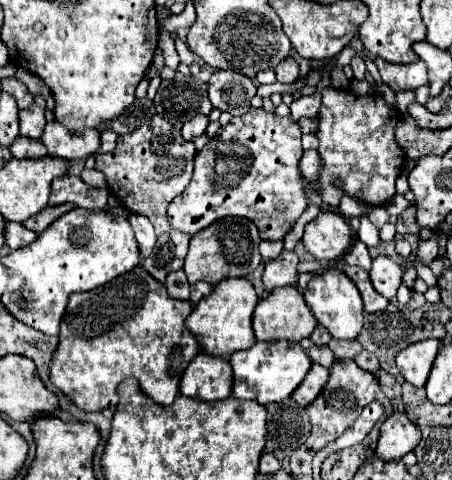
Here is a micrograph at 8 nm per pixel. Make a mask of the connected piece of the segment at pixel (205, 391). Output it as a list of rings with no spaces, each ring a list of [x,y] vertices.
[[[200,352],[184,370],[180,392],[206,402],[228,398],[232,394],[232,368],[228,360]]]

